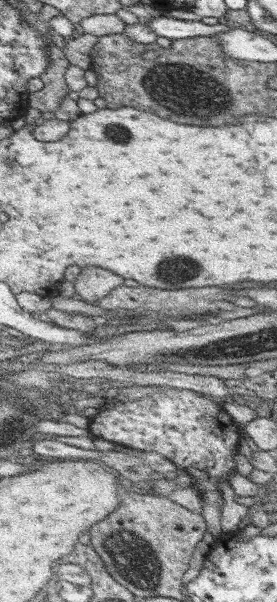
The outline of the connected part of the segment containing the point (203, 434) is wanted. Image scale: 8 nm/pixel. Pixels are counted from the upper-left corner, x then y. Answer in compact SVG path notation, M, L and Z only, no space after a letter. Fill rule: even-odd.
M159 388L160 391L151 395L151 397L141 398L133 402L111 401L102 409L96 419L91 421L88 432L115 444L145 452L157 452L175 463L177 468L187 471L193 477L195 487L199 490L201 499L203 499L203 517L207 521L207 530L217 540L225 534L223 525L221 525L221 519L223 519L221 496L223 492L219 490L219 485L225 480L231 483L231 479L237 470L235 454L239 453L239 443L241 443L238 423L223 406L215 404L215 400L206 399L200 393L187 391L187 389Z

